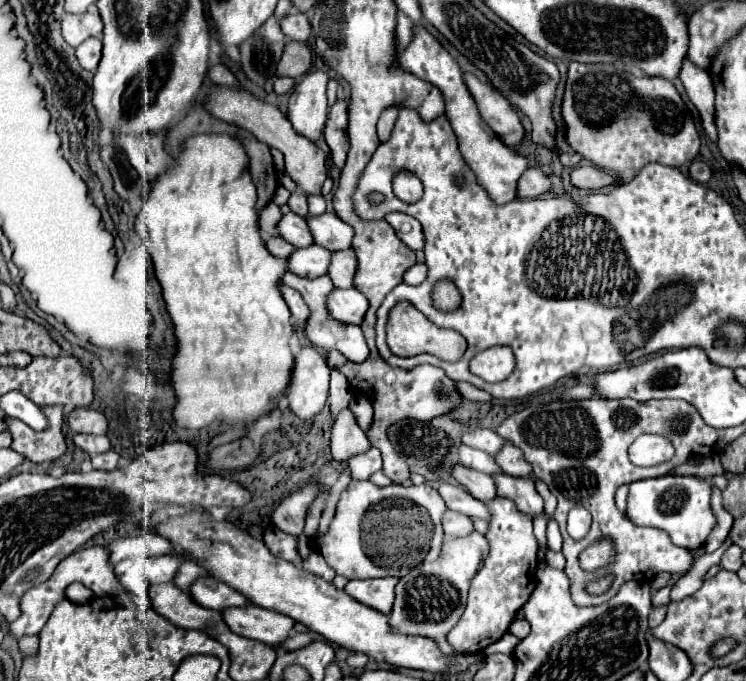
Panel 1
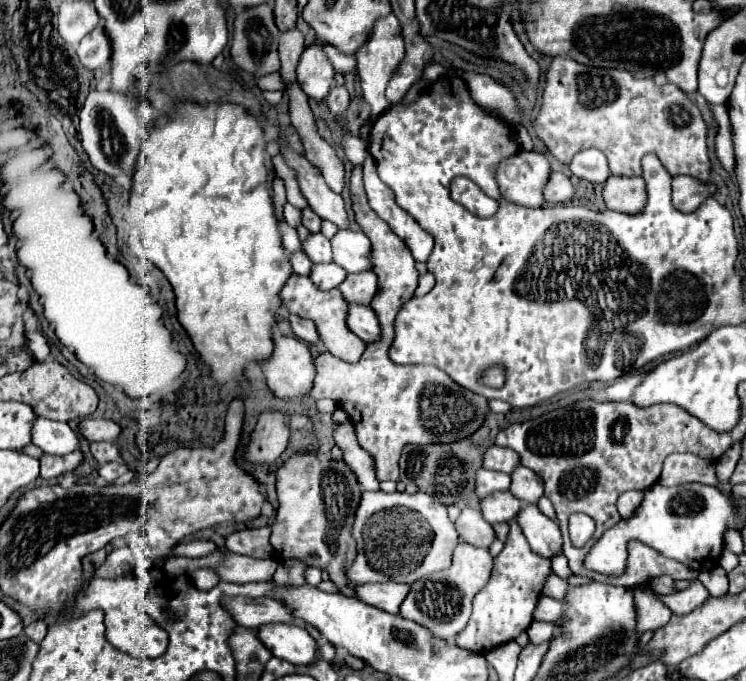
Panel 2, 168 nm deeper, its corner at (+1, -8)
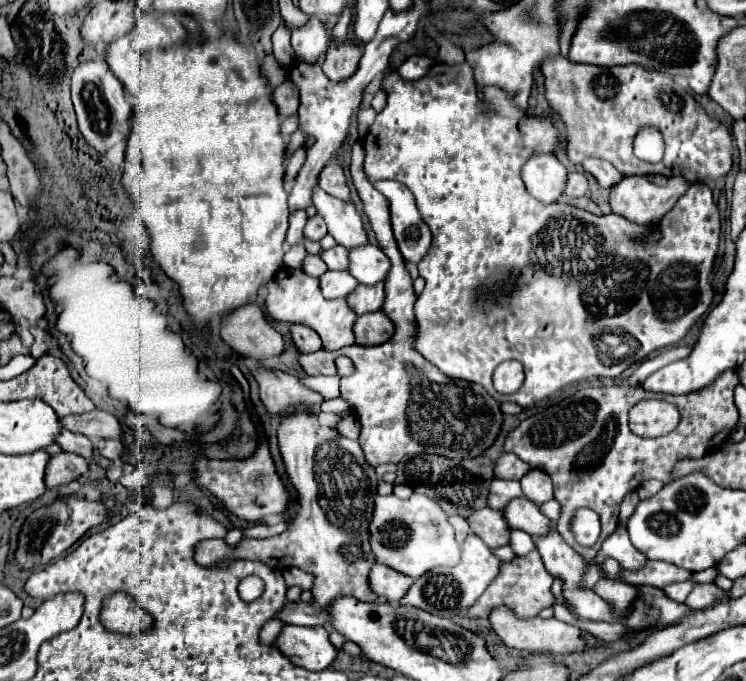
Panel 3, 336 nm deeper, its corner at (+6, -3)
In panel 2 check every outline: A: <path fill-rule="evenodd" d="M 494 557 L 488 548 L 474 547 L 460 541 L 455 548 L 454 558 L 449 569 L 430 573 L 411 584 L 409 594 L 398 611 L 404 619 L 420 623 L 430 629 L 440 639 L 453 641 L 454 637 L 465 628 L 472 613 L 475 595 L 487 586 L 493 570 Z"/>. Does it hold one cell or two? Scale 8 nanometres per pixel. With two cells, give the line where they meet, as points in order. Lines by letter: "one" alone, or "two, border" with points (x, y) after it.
A: one

